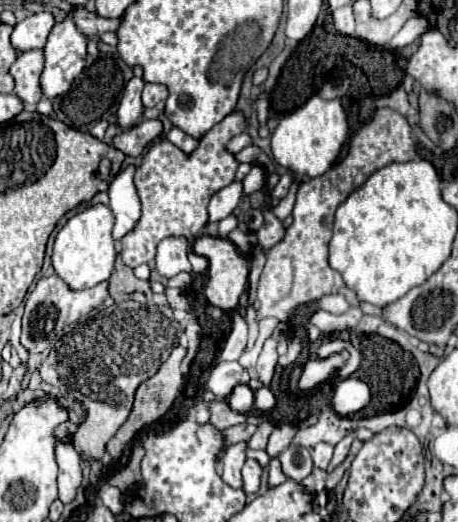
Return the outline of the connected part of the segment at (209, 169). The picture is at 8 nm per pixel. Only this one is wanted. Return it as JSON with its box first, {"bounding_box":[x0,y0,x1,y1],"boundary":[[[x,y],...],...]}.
{"bounding_box":[122,111,248,267],"boundary":[[[240,111],[230,113],[216,123],[202,139],[192,155],[184,155],[170,141],[156,141],[150,145],[142,165],[134,173],[134,185],[142,201],[142,217],[132,233],[122,239],[122,261],[128,267],[148,263],[156,255],[156,245],[166,237],[186,237],[194,241],[208,223],[208,201],[214,193],[234,181],[238,163],[226,151],[226,143],[248,129],[246,117]]]}

